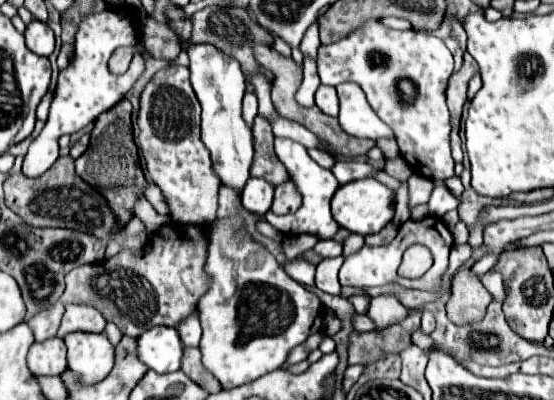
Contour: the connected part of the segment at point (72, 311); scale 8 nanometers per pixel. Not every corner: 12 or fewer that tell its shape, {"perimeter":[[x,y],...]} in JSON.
{"perimeter":[[66,305],[58,337],[72,331],[102,333],[106,319],[96,307]]}

